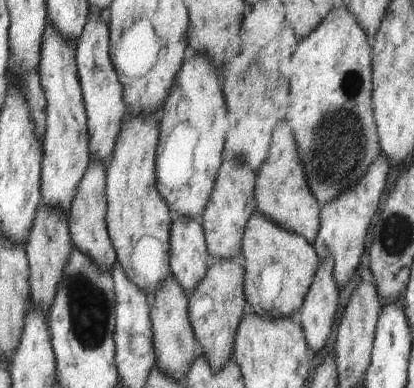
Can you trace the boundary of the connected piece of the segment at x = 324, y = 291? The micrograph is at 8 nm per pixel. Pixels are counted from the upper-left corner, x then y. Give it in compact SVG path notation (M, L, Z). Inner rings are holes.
M332 257L320 264L298 316L306 333L308 345L312 345L315 353L320 353L326 347L334 331L334 319L338 313L340 289L334 277L334 267L335 261Z

